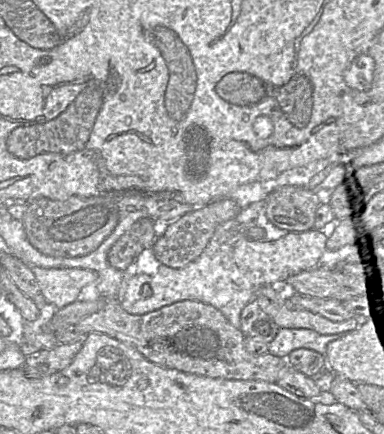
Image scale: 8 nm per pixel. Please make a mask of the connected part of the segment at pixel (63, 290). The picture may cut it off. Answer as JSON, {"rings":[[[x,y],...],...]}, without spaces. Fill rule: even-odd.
{"rings":[[[31,266],[41,293],[47,303],[62,309],[78,301],[83,287],[93,283],[98,275],[93,270],[79,268],[41,268]]]}

